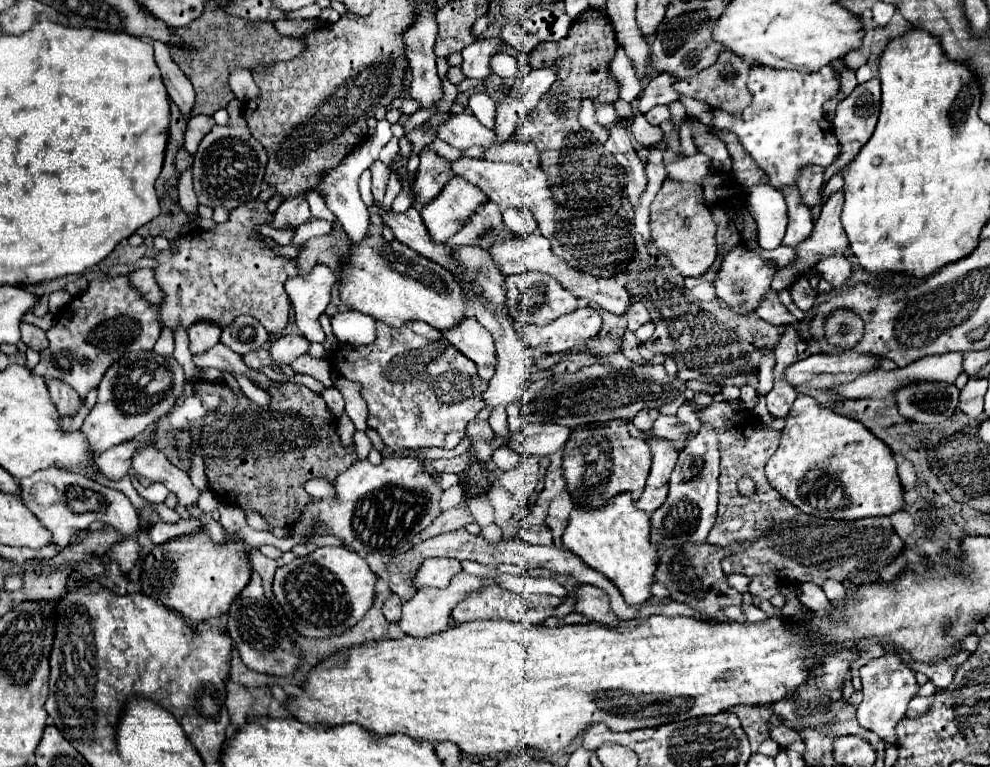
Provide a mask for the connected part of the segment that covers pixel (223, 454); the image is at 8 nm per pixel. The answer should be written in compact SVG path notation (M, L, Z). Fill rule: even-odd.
M187 384L179 402L175 402L171 412L155 424L151 436L159 450L169 450L169 454L173 454L175 466L189 470L191 462L187 454L177 452L173 436L179 430L193 432L193 448L203 448L201 456L209 488L219 494L223 502L237 504L243 510L257 510L267 520L269 528L289 528L311 500L303 484L315 476L335 480L335 476L357 460L357 454L347 450L345 456L335 418L319 394L311 392L307 386L295 384L281 384L277 388L281 388L281 392L277 390L271 394L271 406L259 408L251 400L247 404L243 394L233 394L227 384ZM211 404L219 404L219 412L213 410Z

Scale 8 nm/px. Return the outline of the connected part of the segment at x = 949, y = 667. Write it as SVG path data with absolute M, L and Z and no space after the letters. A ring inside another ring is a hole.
M961 650L959 654L949 656L949 658L941 660L941 662L937 662L937 664L931 664L931 666L929 666L929 664L911 660L909 654L901 654L903 662L907 662L915 672L923 672L923 674L925 674L937 688L947 688L947 686L951 684L953 676L955 676L955 670L957 670L969 656L971 656L971 652Z

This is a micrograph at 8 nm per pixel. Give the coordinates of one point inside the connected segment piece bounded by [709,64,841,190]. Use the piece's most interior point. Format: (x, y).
(784, 130)

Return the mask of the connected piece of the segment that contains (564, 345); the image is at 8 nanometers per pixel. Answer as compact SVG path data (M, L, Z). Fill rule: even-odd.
M585 306L559 316L555 322L549 322L547 326L523 324L515 320L513 326L527 346L543 350L547 354L555 354L571 350L587 338L595 336L601 330L601 314L595 308Z

